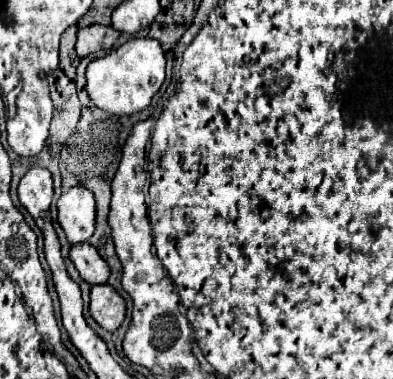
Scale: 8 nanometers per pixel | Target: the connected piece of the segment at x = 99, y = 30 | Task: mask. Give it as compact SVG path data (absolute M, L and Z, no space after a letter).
M92 24L86 28L78 30L78 40L76 40L76 54L80 58L100 52L100 50L110 50L114 46L114 42L118 40L120 32L114 30L112 26L100 26L100 24Z

